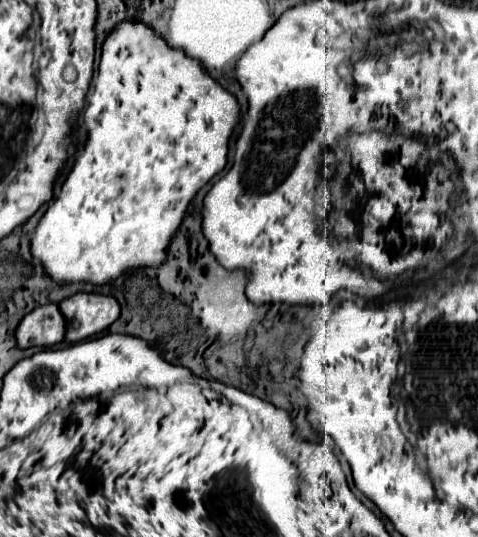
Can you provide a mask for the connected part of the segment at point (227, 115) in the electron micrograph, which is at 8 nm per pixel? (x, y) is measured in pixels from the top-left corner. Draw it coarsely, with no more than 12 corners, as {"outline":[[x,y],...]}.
{"outline":[[141,22],[103,44],[33,256],[161,264],[235,96]]}

